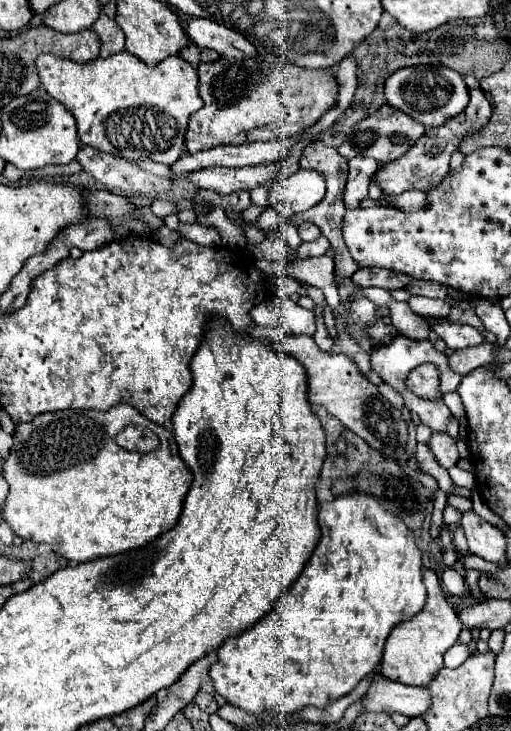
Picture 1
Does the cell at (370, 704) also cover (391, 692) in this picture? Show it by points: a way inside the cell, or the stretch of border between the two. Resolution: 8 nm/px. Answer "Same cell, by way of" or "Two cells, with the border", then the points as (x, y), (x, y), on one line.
Same cell, by way of (381, 700)

